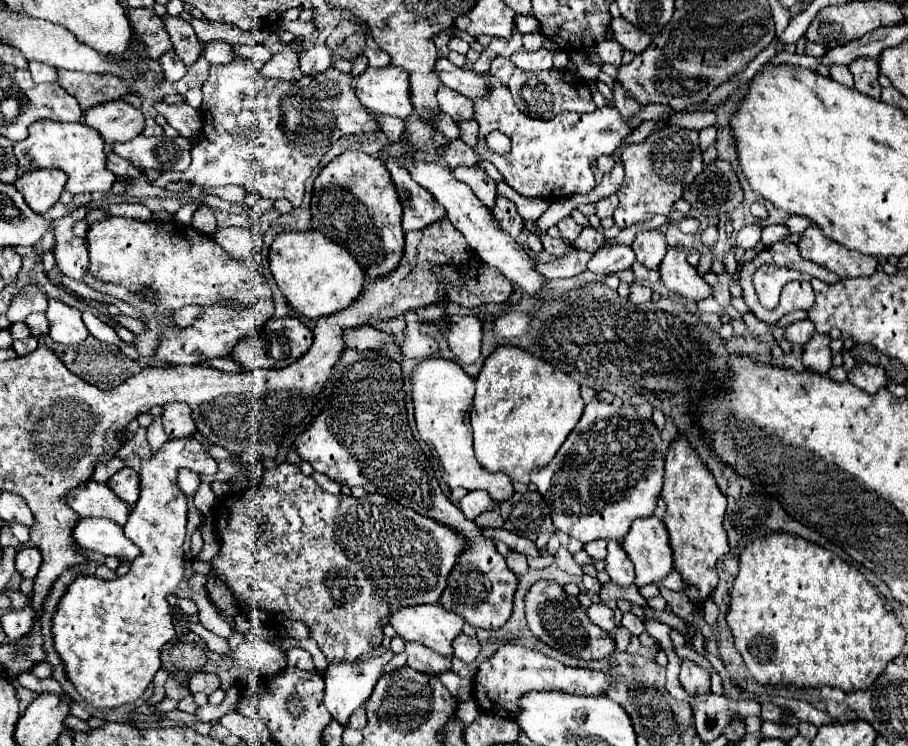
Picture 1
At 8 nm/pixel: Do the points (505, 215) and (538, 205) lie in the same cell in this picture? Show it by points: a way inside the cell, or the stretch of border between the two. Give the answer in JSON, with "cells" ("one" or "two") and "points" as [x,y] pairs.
{"cells":"two","points":[[497,196],[504,196],[512,201],[520,217],[525,220]]}

